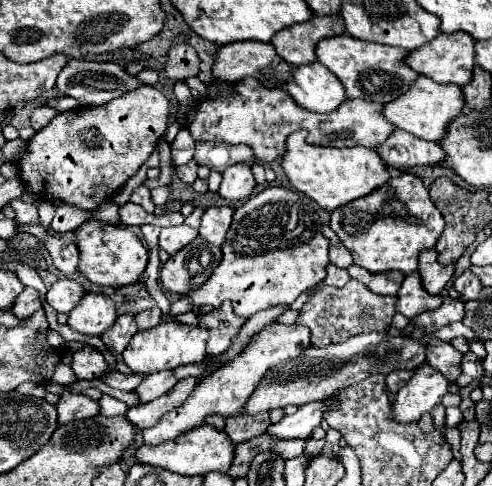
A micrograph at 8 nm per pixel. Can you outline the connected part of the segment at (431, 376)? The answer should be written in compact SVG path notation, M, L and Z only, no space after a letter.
M421 364L411 380L393 400L393 418L399 422L417 422L423 412L433 410L449 392L451 382L429 364Z

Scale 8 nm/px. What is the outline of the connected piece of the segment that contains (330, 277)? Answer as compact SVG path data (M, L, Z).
M329 264L327 266L327 278L325 278L325 284L329 284L329 286L345 286L347 282L351 280L351 276L343 270L343 268L337 268L337 266L333 266L333 264Z

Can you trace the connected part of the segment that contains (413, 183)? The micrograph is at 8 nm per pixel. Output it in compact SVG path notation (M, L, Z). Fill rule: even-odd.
M401 174L391 178L389 184L363 196L331 214L329 224L343 246L351 252L355 264L371 274L399 270L411 274L417 270L417 256L421 250L435 248L437 238L443 232L443 216L429 198L429 190L415 174Z

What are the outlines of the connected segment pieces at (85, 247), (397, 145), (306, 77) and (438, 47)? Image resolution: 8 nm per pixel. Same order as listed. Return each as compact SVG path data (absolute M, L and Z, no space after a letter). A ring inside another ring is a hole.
M91 216L81 226L75 228L75 238L77 238L77 248L81 252L79 270L93 284L99 284L99 286L135 284L147 266L149 252L143 246L143 242L137 238L137 234L133 234L131 230L125 230L113 224L99 224L99 220Z
M395 128L383 144L377 144L375 152L383 158L387 166L393 166L393 168L435 166L445 158L437 142L421 140L399 128Z
M319 62L293 66L285 88L299 106L311 112L331 112L345 100L345 90L337 76Z
M439 32L439 36L435 36L429 44L423 44L423 48L417 48L407 54L407 66L413 68L417 74L425 74L433 78L435 82L465 86L471 82L471 74L473 74L473 64L475 64L473 46L475 40L467 32L453 32L453 34Z

